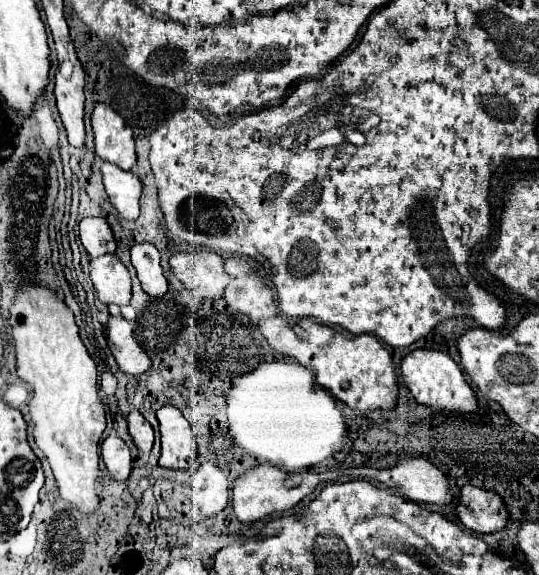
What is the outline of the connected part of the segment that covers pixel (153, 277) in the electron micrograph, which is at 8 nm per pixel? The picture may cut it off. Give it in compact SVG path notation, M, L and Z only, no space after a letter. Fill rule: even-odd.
M142 242L132 246L130 254L132 254L132 264L138 272L138 280L144 292L150 296L166 294L168 280L160 266L160 252L150 242Z

